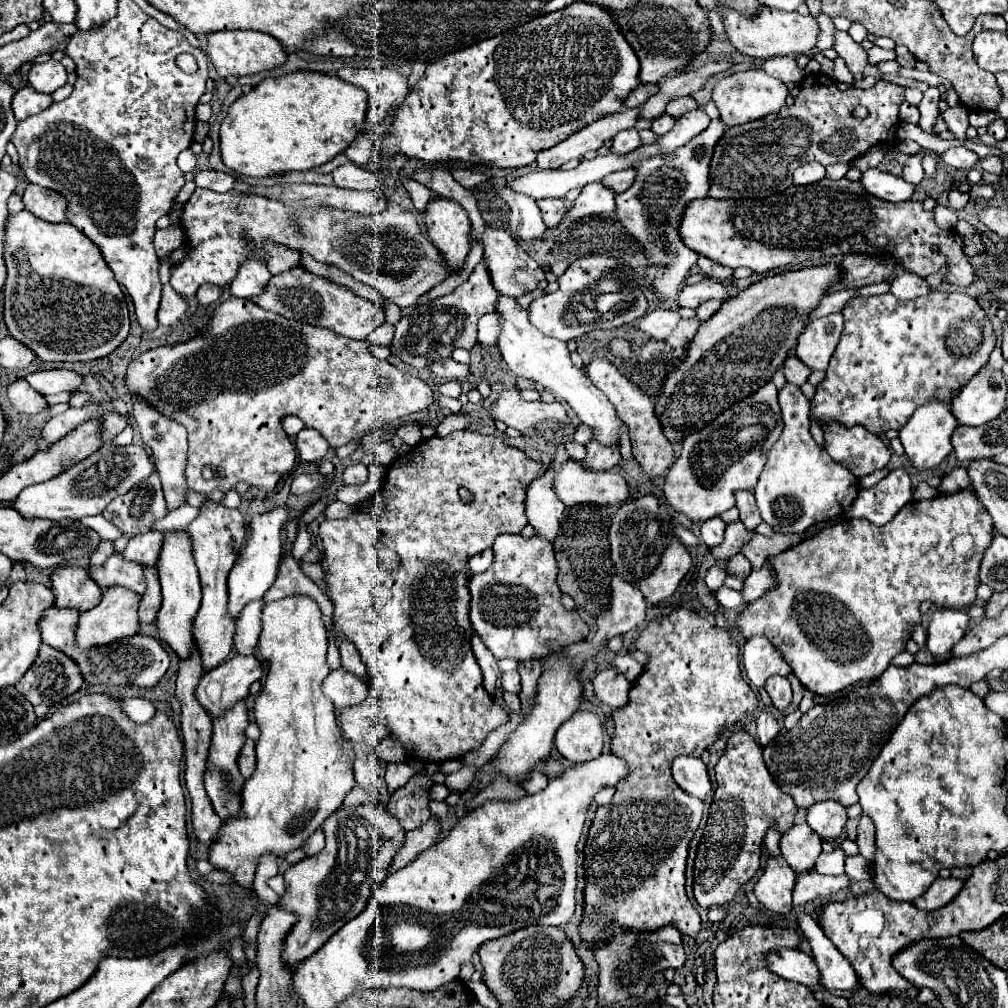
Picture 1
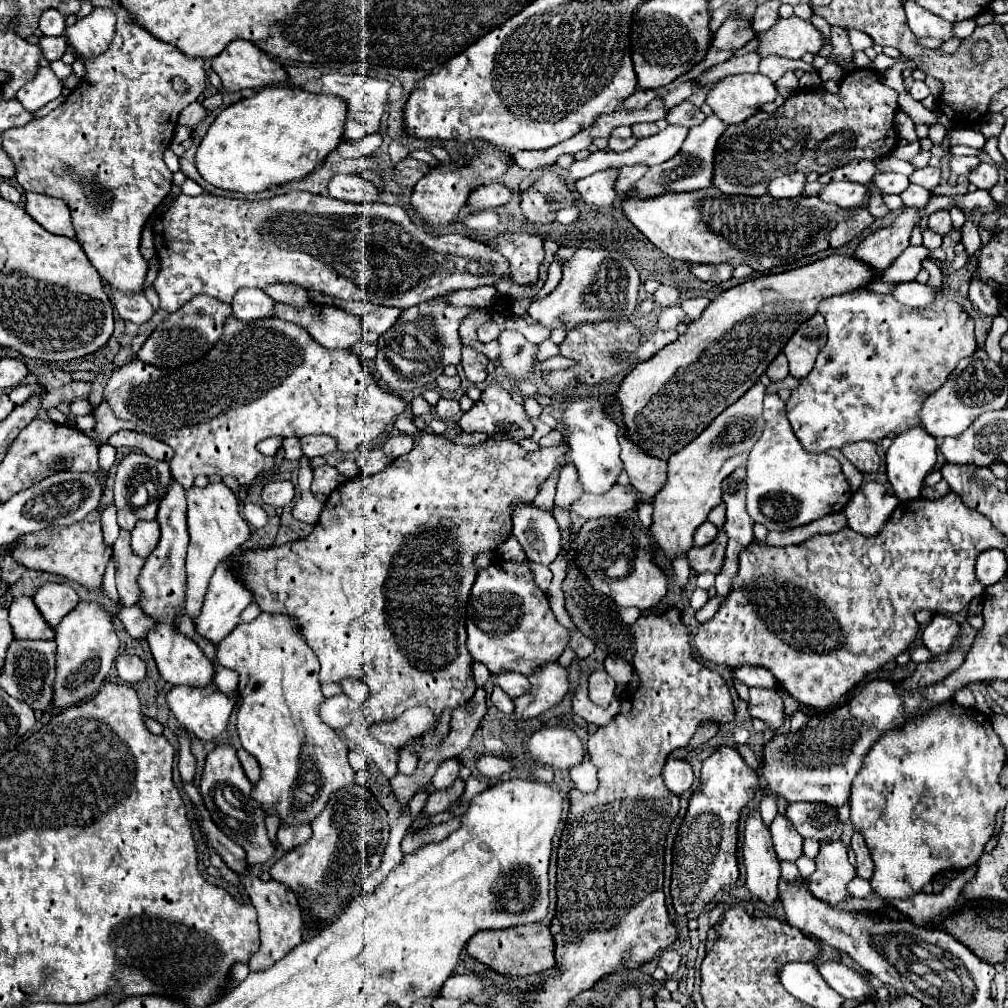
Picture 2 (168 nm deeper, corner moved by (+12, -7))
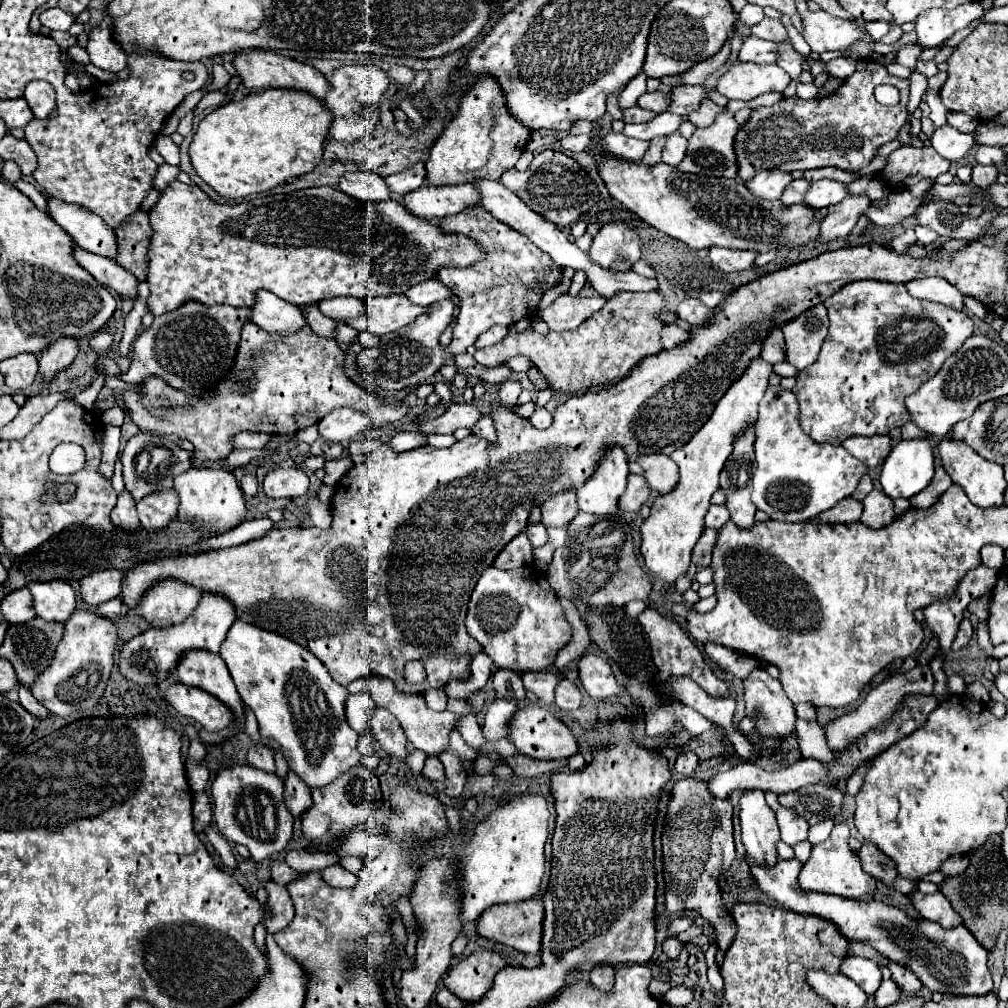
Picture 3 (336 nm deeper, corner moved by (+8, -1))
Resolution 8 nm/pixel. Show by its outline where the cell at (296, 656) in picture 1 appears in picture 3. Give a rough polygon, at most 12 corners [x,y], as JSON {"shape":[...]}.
{"shape":[[235,620],[221,646],[263,742],[309,788],[359,764],[349,692]]}

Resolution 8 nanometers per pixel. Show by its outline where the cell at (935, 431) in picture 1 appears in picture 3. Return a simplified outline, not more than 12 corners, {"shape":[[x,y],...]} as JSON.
{"shape":[[923,438],[901,440],[879,482],[895,498],[919,494],[933,478]]}

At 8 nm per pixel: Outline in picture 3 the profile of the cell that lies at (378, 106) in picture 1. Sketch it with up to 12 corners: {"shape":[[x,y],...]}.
{"shape":[[341,66],[325,108],[329,134],[355,142],[373,132],[389,76]]}

